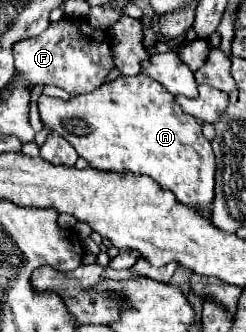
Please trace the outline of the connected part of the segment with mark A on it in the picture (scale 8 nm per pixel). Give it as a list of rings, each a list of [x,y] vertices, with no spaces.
[[[149,75],[117,77],[93,93],[67,101],[41,95],[39,115],[43,125],[65,137],[91,167],[149,175],[161,187],[169,187],[181,203],[211,211],[215,189],[211,141],[201,133],[201,125],[177,105],[175,97]]]

